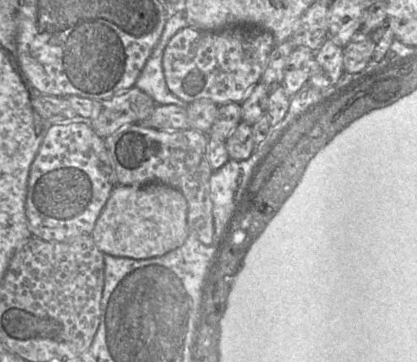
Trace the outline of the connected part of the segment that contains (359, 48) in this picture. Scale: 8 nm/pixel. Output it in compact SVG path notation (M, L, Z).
M356 32L350 43L343 48L345 73L359 73L372 61L375 43L370 34Z

